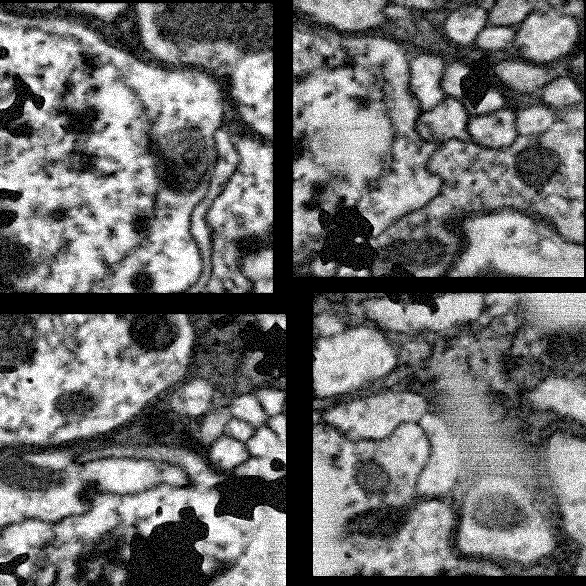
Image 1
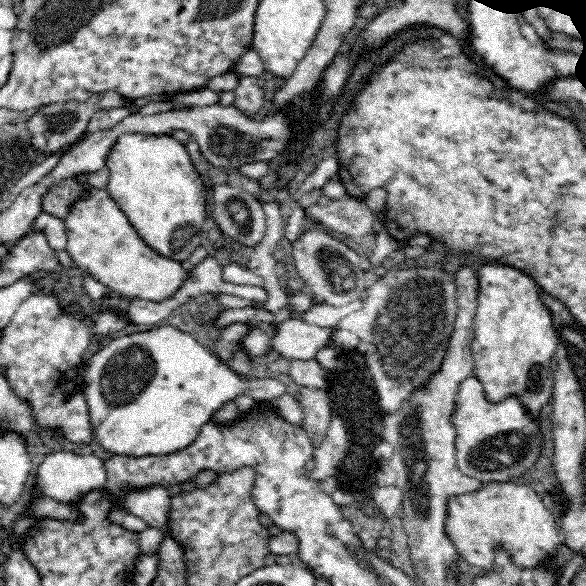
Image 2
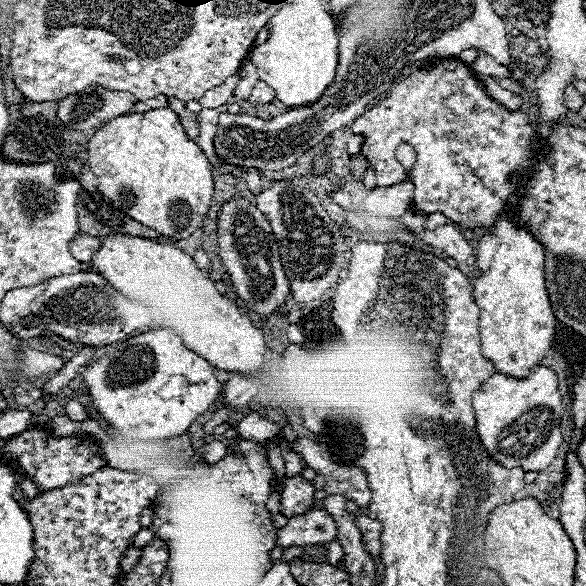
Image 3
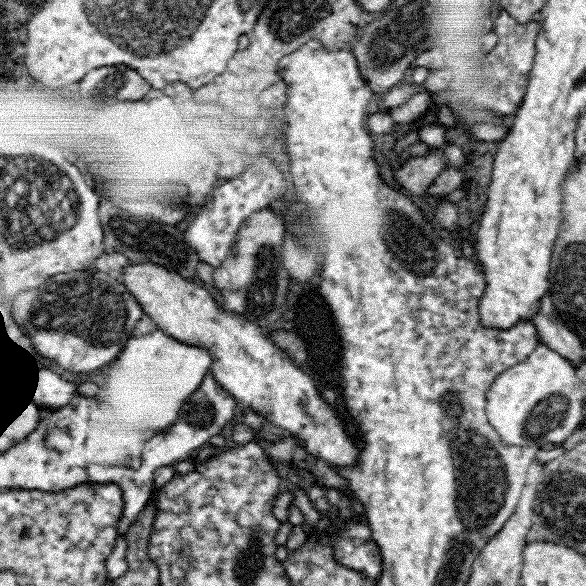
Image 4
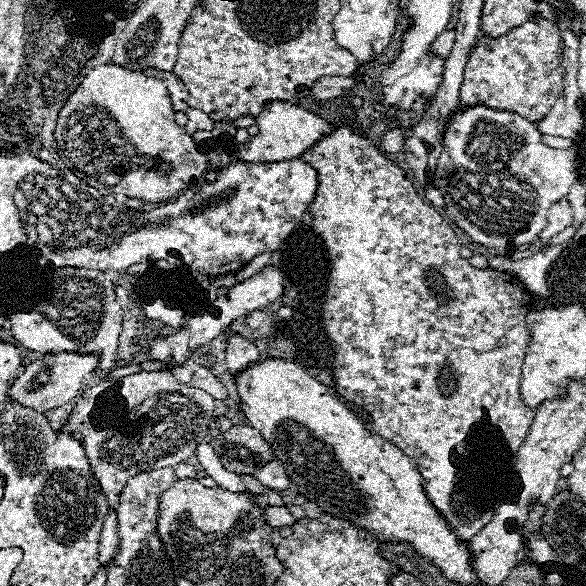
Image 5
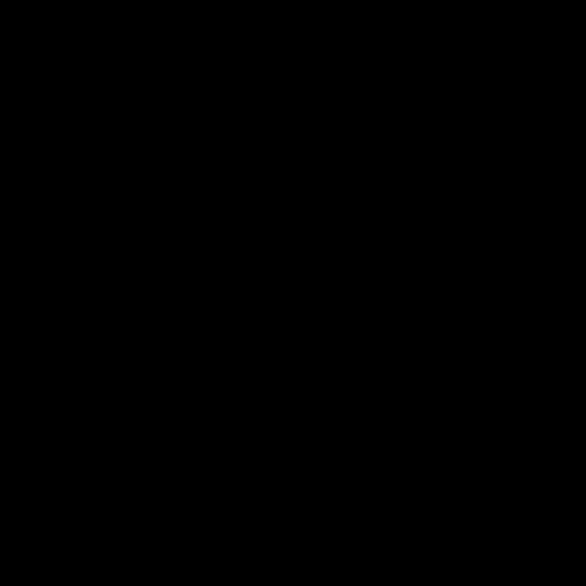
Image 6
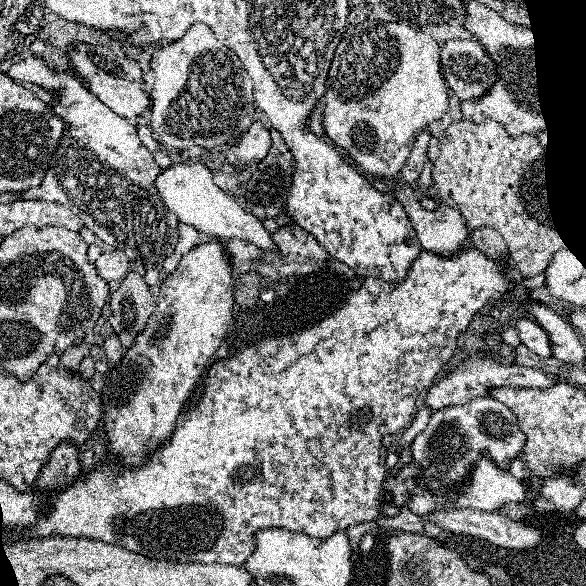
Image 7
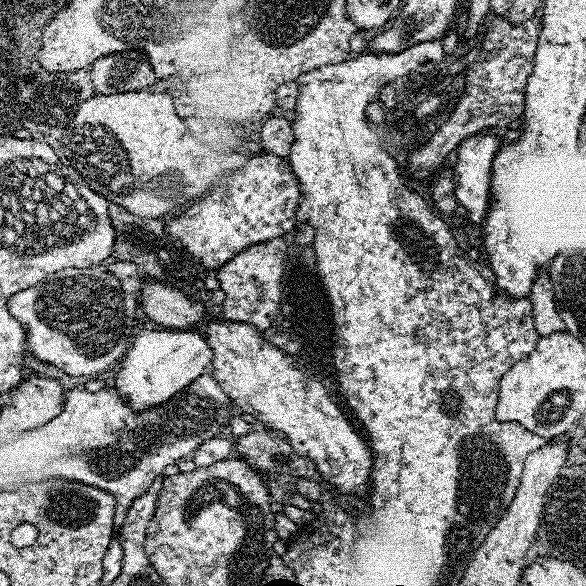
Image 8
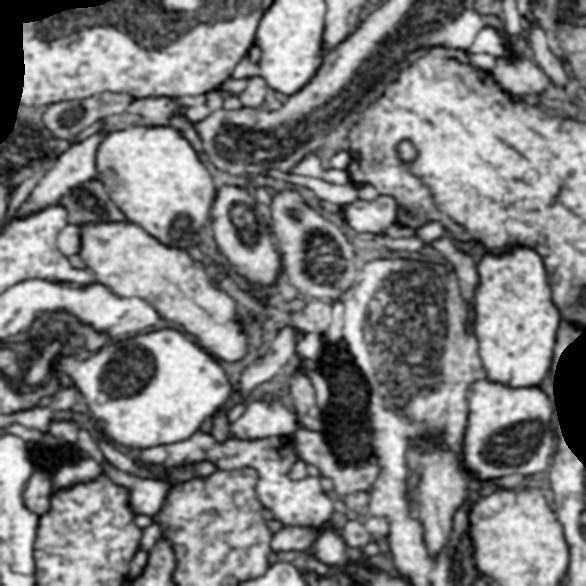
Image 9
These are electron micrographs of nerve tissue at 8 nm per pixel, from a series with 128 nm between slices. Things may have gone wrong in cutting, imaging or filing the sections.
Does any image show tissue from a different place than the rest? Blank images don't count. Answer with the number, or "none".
1

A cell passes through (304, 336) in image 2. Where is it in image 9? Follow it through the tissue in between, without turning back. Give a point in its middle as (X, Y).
(261, 371)

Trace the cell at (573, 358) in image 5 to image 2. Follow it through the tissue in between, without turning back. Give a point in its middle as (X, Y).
(494, 442)

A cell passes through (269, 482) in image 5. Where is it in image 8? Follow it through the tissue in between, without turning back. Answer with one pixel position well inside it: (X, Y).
(310, 490)

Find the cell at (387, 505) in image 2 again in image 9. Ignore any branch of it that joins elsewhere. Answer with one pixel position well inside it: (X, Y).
(379, 528)

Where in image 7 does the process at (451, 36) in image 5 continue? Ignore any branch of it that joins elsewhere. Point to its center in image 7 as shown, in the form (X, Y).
(565, 348)

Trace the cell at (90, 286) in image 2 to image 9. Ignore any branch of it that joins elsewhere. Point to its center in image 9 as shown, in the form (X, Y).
(0, 258)

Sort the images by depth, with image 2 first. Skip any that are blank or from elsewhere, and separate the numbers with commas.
2, 9, 3, 4, 8, 7, 5

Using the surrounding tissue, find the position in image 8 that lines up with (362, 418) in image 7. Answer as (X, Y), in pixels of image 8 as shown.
(434, 267)

